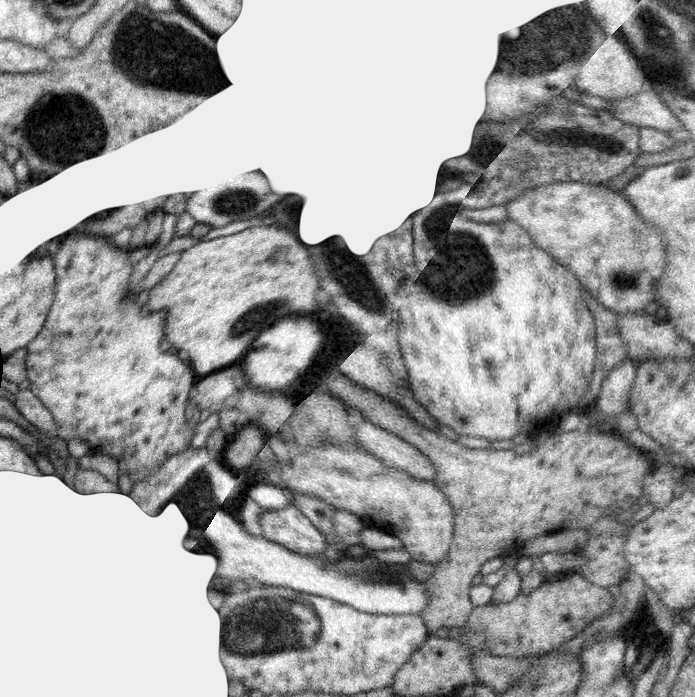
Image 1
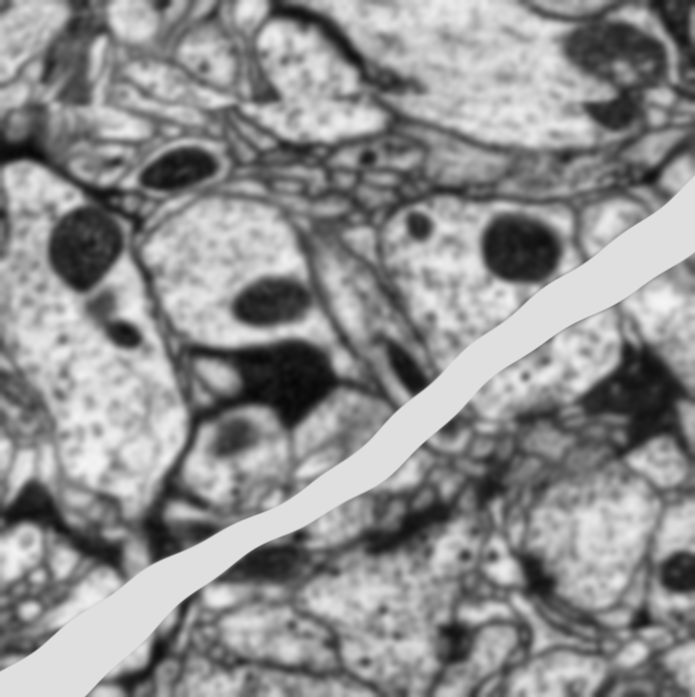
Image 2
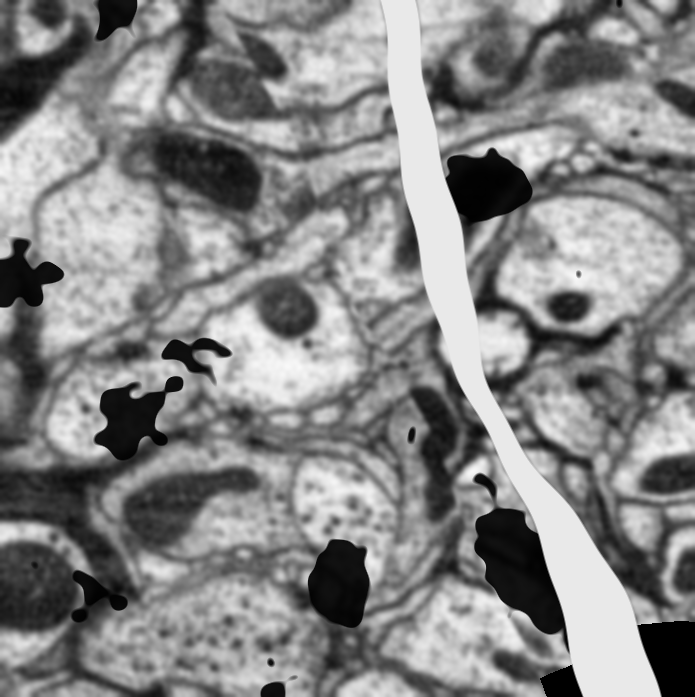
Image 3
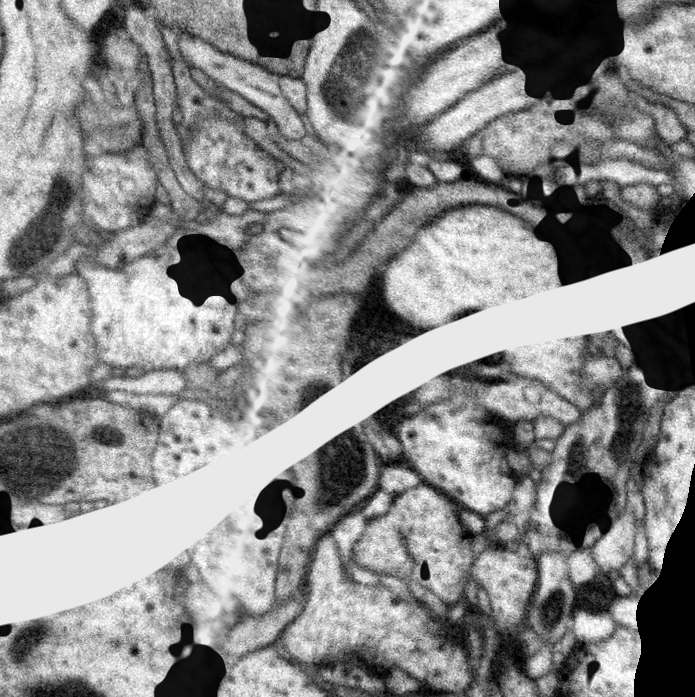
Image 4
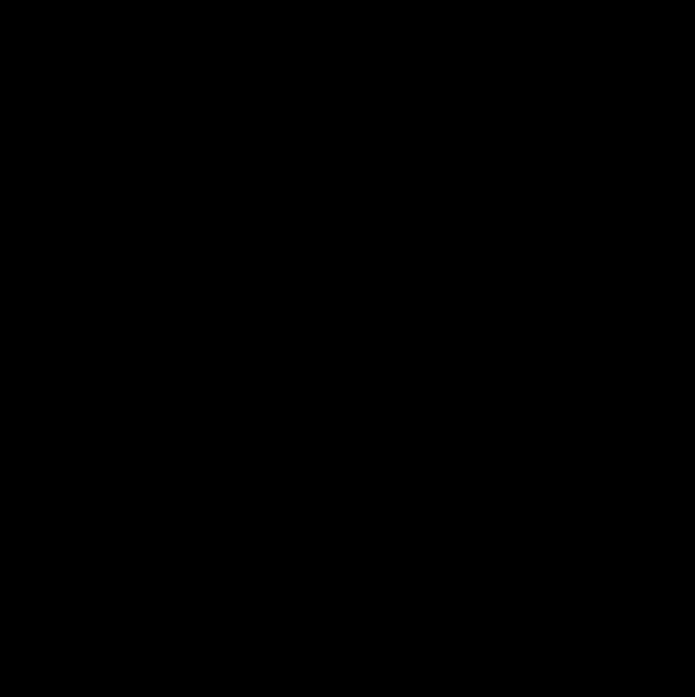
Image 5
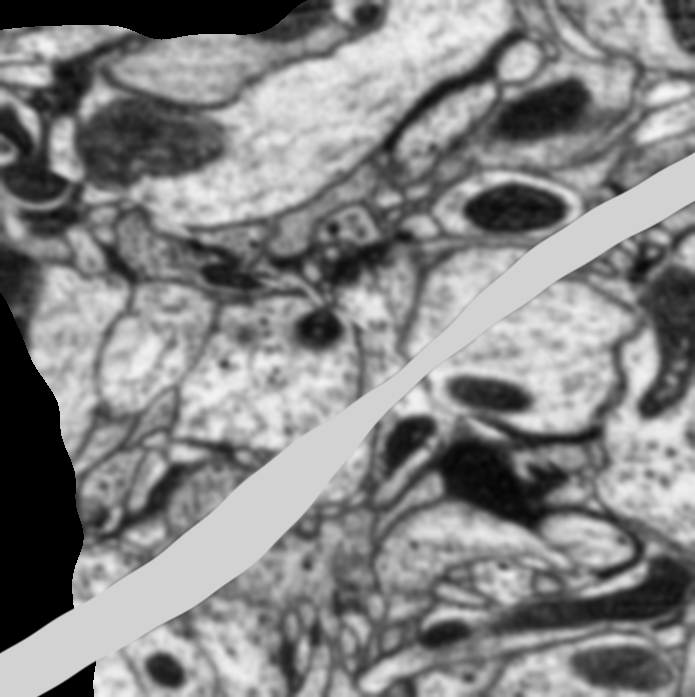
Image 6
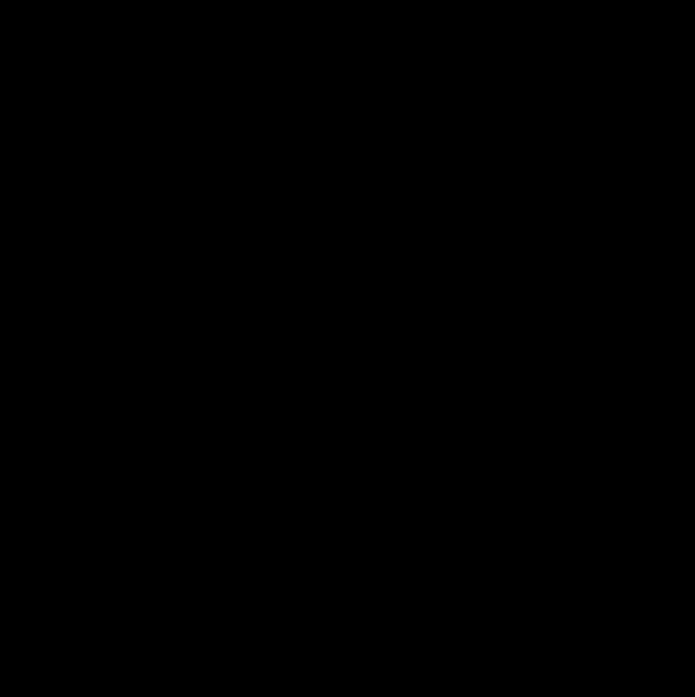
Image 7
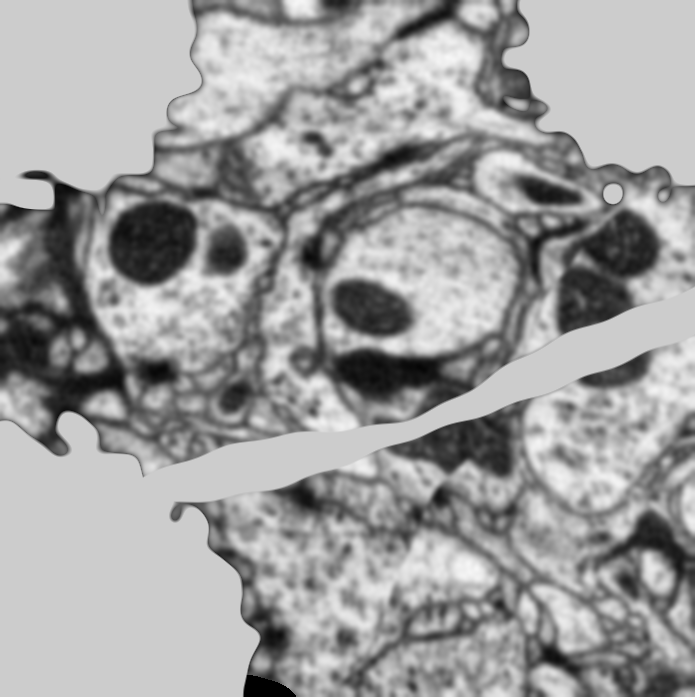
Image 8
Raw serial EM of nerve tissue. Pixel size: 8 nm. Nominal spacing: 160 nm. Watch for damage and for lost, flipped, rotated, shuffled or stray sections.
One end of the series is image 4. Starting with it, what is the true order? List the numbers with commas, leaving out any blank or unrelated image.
4, 3, 1, 6, 2, 8

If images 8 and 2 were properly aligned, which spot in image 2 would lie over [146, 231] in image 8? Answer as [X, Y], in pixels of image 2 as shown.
[532, 235]

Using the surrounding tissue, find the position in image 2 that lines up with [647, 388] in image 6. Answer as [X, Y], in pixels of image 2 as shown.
[117, 315]

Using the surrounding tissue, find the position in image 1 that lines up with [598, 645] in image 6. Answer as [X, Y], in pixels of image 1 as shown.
[289, 600]

